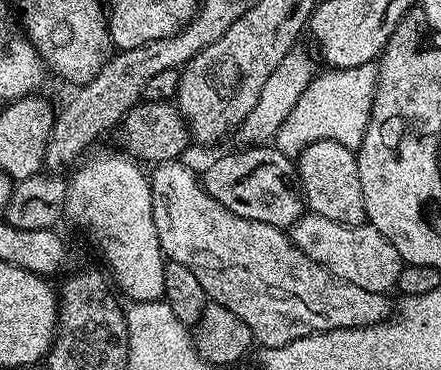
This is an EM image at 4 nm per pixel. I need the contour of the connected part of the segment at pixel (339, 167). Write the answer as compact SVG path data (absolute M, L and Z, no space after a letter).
M318 141L305 147L297 156L297 184L303 194L306 208L310 212L321 215L331 225L350 227L367 221L365 199L361 195L359 158L349 147L336 141Z

